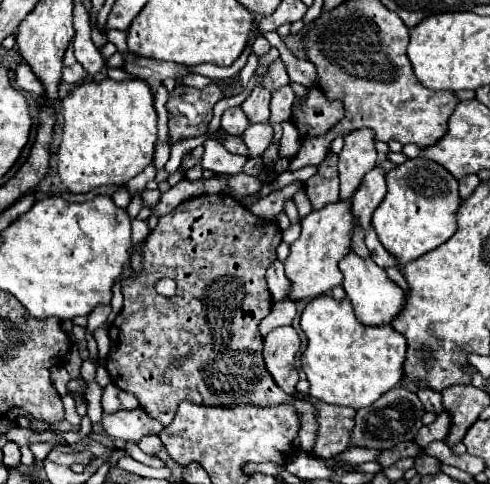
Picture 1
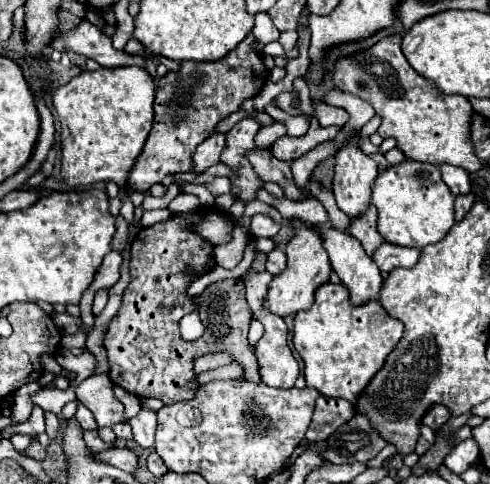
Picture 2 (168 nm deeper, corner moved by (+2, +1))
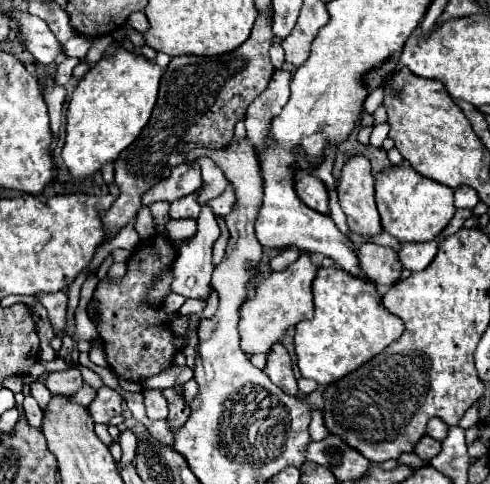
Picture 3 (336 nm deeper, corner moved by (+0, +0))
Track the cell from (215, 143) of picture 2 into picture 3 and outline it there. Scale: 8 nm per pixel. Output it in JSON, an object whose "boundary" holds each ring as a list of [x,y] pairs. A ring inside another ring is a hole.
{"boundary":[[[196,161],[182,163],[182,165],[176,165],[172,169],[168,179],[154,185],[154,189],[150,189],[150,193],[146,193],[146,197],[142,197],[142,203],[144,205],[150,205],[154,201],[172,203],[180,197],[186,197],[186,195],[194,193],[200,185],[202,185],[200,165],[196,165]]]}

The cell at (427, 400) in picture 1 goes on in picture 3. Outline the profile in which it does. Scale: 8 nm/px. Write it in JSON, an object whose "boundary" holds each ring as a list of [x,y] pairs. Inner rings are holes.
{"boundary":[[[436,417],[436,419],[432,419],[432,421],[428,423],[426,433],[428,433],[430,437],[434,437],[436,441],[444,441],[444,437],[446,437],[446,433],[448,433],[448,425],[442,423],[442,419]]]}

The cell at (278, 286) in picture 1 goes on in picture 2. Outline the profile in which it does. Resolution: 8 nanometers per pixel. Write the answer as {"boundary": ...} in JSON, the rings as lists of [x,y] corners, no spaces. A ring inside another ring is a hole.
{"boundary":[[[276,246],[276,248],[274,248],[272,252],[268,252],[266,256],[268,256],[268,260],[266,260],[266,270],[268,270],[272,276],[280,274],[280,272],[286,268],[286,254],[282,252],[280,246]]]}

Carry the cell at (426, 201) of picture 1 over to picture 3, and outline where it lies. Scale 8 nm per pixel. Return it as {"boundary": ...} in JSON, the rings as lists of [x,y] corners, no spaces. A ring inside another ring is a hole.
{"boundary":[[[408,163],[388,167],[376,179],[376,207],[382,229],[400,243],[434,241],[454,217],[454,189],[416,173]]]}

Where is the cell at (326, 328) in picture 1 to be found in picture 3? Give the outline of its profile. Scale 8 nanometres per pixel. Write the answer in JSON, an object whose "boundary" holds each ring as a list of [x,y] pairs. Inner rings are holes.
{"boundary":[[[338,267],[318,269],[314,279],[314,305],[314,317],[296,325],[294,345],[302,377],[314,379],[324,387],[362,367],[404,333],[404,321],[382,307],[374,285],[368,289],[364,279],[352,277]]]}

